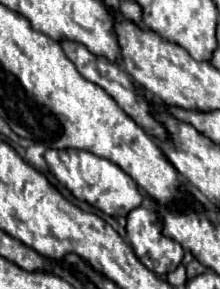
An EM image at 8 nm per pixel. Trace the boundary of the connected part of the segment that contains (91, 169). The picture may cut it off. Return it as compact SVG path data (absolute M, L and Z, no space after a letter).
M48 149L44 159L50 171L54 173L54 177L64 187L68 187L76 199L88 201L92 207L104 211L110 217L126 217L132 209L140 207L144 201L144 193L140 191L136 181L108 159L102 159L88 151L78 151L78 149L64 149L64 151Z

